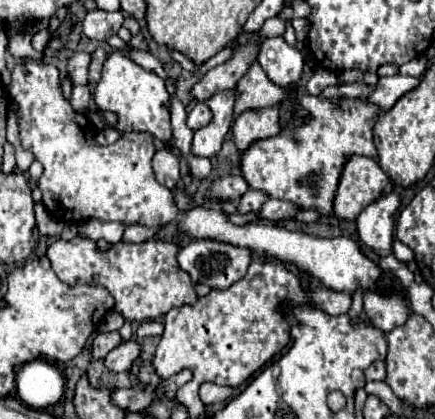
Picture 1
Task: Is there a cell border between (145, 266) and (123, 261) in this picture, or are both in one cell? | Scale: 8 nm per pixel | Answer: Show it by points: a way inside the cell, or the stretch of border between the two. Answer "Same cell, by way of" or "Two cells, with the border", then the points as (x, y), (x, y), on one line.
Same cell, by way of (133, 266)

